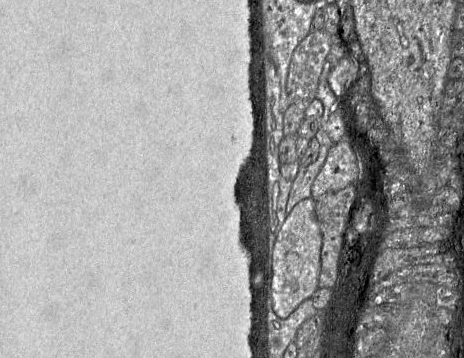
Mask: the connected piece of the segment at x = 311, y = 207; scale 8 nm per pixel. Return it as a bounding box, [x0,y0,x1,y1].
[271,197,322,319]

